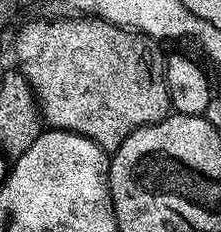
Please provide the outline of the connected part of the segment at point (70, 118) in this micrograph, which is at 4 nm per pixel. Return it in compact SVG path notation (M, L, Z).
M89 17L39 20L21 29L17 66L33 87L45 122L51 128L83 135L103 151L112 153L124 145L136 129L158 123L171 114L166 88L166 55L151 36L112 25L109 19Z

